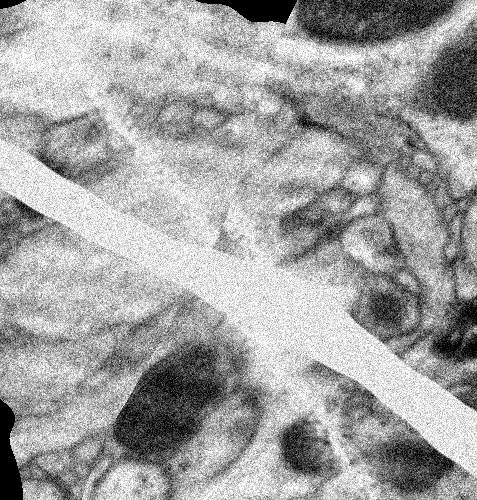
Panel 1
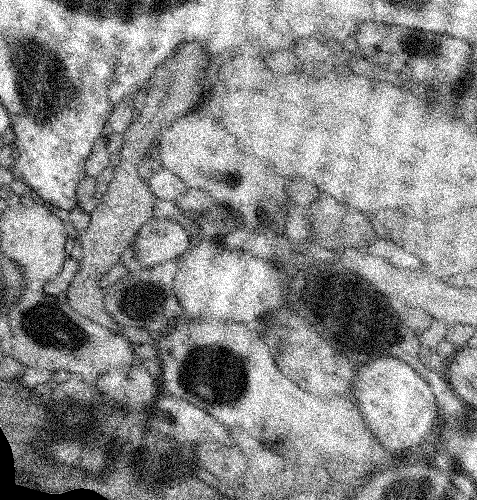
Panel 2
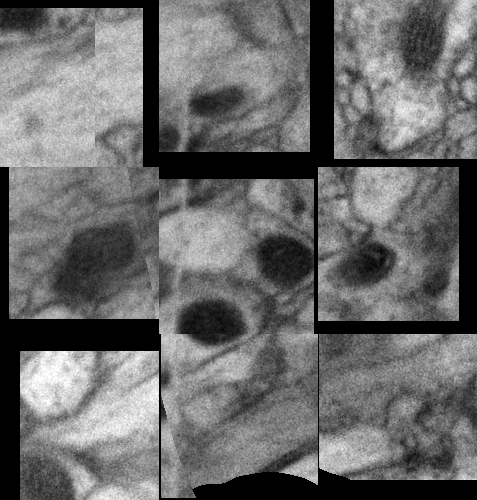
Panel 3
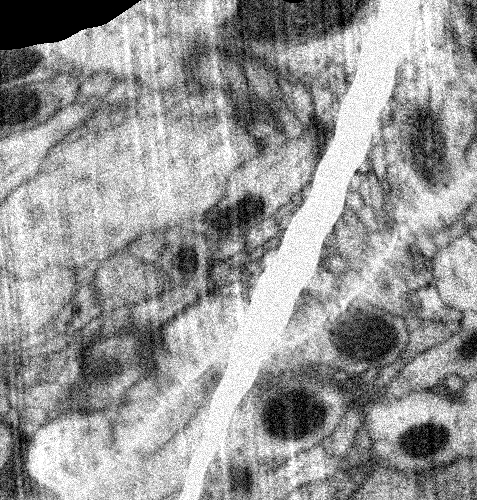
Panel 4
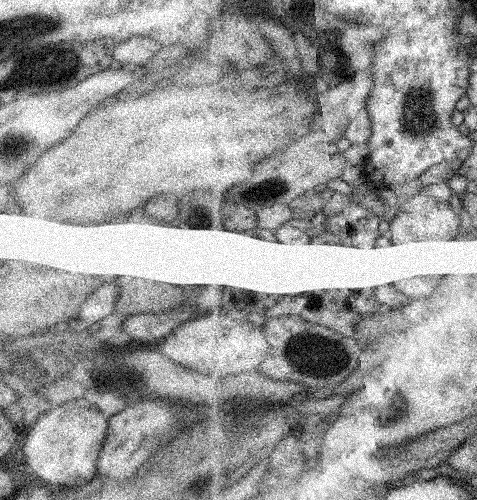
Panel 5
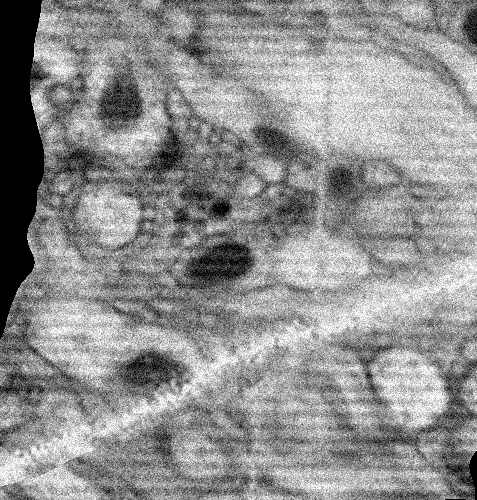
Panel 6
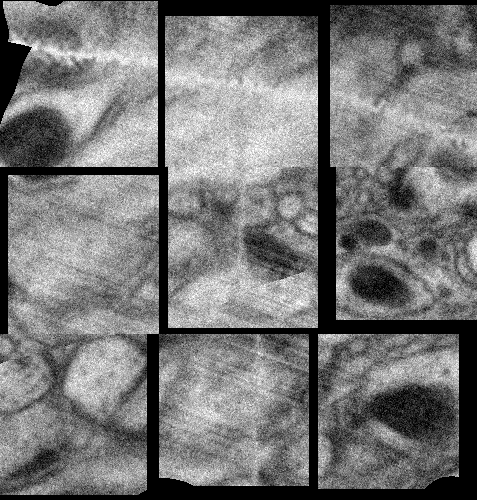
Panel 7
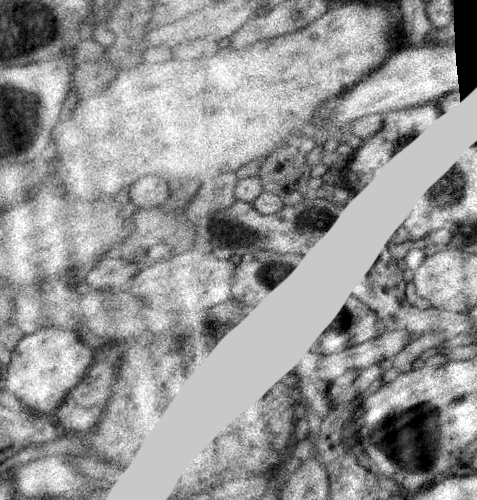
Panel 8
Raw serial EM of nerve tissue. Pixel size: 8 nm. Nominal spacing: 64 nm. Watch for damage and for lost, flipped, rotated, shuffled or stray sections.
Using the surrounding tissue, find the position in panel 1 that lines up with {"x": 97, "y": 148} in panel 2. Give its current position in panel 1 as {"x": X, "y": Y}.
{"x": 421, "y": 146}

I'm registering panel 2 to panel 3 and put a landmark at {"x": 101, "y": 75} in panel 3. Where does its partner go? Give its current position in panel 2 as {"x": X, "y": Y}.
{"x": 326, "y": 132}

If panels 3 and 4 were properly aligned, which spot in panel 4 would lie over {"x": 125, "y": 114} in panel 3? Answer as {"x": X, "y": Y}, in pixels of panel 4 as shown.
{"x": 144, "y": 219}

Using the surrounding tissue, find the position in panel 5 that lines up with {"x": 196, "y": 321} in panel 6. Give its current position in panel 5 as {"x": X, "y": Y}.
{"x": 333, "y": 405}

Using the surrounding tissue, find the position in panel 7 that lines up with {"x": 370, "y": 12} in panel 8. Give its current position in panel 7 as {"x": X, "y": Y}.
{"x": 390, "y": 31}

